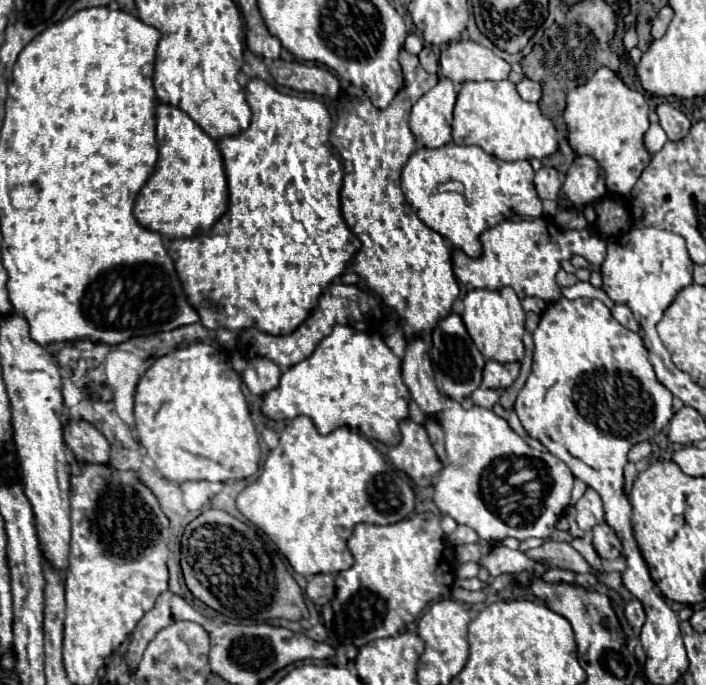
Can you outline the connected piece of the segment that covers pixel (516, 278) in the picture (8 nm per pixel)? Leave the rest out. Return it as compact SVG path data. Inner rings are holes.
M538 217L532 221L502 221L492 229L486 229L480 235L482 253L478 259L468 257L462 249L454 249L452 267L456 277L470 285L470 289L498 289L512 287L520 299L538 297L546 303L554 303L562 297L562 289L556 283L556 273L562 267L562 261L572 259L574 255L584 257L592 267L600 267L606 259L606 241L602 237L586 231L560 229L550 217Z

